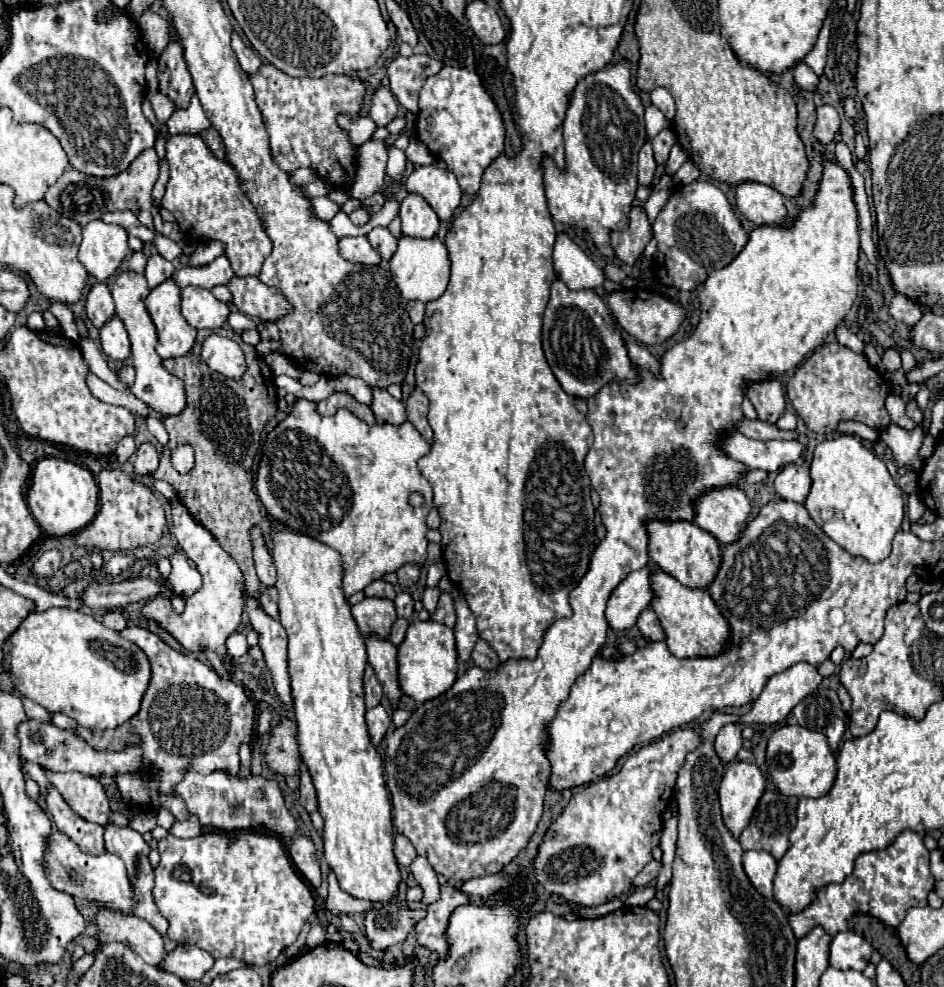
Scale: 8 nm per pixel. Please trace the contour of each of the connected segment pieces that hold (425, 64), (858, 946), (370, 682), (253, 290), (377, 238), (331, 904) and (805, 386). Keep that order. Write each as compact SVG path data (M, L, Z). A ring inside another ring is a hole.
M428 54L398 56L388 66L390 90L396 100L412 114L416 114L416 92L422 88L428 76L434 76L442 70L442 62Z
M838 932L830 942L830 966L838 970L864 970L872 946L854 932Z
M370 664L366 666L366 672L364 672L364 690L366 690L366 708L378 706L380 698L382 698L382 686Z
M234 276L228 284L228 290L232 292L234 306L240 312L248 316L258 316L264 322L274 322L290 310L290 304L284 300L284 296L278 294L276 288L262 284L256 276Z
M386 226L372 228L370 234L368 234L368 240L370 240L370 244L380 252L380 256L382 256L384 262L390 260L392 252L396 250L396 242L398 242L398 238L396 238L396 236L390 232L390 228L386 228Z
M334 872L328 874L328 898L326 898L326 910L332 914L364 914L368 908L372 908L372 902L368 900L358 900L350 894L346 894Z
M838 342L820 346L788 380L788 398L804 424L816 434L832 434L840 420L856 420L884 432L890 426L890 414L884 400L890 394L890 384L868 364L864 354L852 352Z

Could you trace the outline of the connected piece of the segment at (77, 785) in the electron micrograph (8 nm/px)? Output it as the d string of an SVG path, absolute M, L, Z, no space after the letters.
M46 770L46 776L50 784L68 802L68 806L84 820L98 824L98 814L112 812L98 778L80 772L50 772L50 770Z

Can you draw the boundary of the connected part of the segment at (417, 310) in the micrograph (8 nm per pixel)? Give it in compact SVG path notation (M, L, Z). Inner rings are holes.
M412 300L412 302L408 302L406 312L408 312L408 316L410 316L412 324L420 324L420 322L422 322L422 318L424 318L424 304L422 304L422 302L418 302L418 300Z

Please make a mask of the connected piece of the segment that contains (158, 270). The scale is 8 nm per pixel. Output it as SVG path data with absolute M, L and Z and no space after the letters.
M152 254L152 256L148 258L144 276L146 276L146 280L148 280L148 286L150 286L150 288L156 288L158 284L166 282L166 280L172 276L172 272L174 272L174 266L172 266L166 258L162 258L160 254Z

